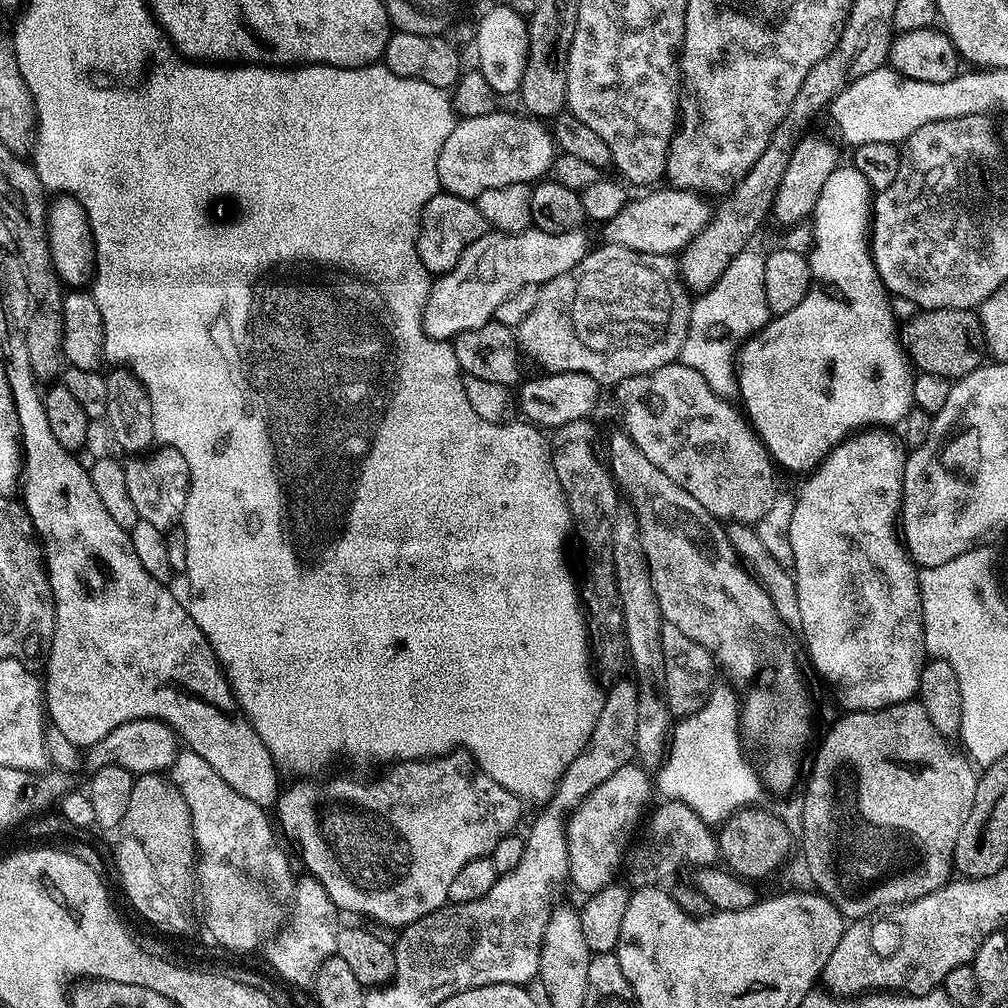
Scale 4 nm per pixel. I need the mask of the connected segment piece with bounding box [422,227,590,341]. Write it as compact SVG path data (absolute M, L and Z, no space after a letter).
M533 227L524 232L488 231L478 242L466 246L462 258L433 283L423 305L424 332L435 340L451 341L460 332L487 324L501 302L522 286L545 284L573 268L590 250L582 233L546 234Z

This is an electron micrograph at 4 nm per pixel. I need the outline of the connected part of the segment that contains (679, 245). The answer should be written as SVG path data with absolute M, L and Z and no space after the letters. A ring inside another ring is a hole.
M660 186L648 190L641 200L629 199L628 205L614 218L603 225L607 243L626 246L646 254L672 256L683 252L688 243L708 224L713 209L708 208L707 199L695 192L684 192L680 188ZM657 191L657 192L656 192Z

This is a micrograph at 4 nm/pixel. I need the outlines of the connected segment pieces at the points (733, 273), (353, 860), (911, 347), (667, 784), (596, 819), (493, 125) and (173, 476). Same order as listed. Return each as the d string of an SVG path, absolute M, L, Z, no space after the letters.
M745 250L732 259L730 266L714 282L709 292L701 292L691 301L686 342L679 359L698 370L719 396L732 398L738 392L738 353L745 340L766 327L770 319L766 302L766 270L761 253Z
M463 750L423 760L401 760L385 772L385 776L365 784L360 780L316 784L320 782L312 778L292 782L281 791L274 812L280 815L281 826L296 839L300 856L308 867L307 875L323 886L337 909L361 912L399 930L449 903L450 881L462 866L491 857L494 846L517 831L522 801L506 786L498 786L490 774L476 765L476 759Z
M973 309L922 310L914 318L903 321L898 332L900 343L908 353L909 361L920 372L938 374L953 382L970 374L986 360L984 327Z
M720 687L713 689L702 710L683 717L673 727L669 750L656 774L660 794L690 806L710 826L723 823L733 812L755 803L762 782L742 754L739 728L738 702L733 692Z
M635 763L622 766L622 770L614 770L610 778L606 778L572 809L566 821L568 880L583 894L602 890L617 879L630 841L649 807L648 795L654 792L653 781L648 781L647 775L649 773Z
M497 110L457 119L454 130L450 130L450 138L442 142L442 150L438 154L441 189L475 201L482 190L494 190L494 186L511 184L531 185L547 177L552 161L558 155L551 131L545 125L543 128L539 119L527 114L519 115Z
M160 446L157 449L157 452L149 451L135 458L125 459L123 466L126 487L130 490L134 510L138 510L141 520L150 522L150 526L167 530L183 517L188 497L188 467L186 458L182 458L182 454L178 454L176 448Z

